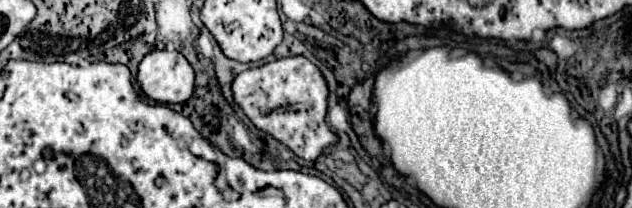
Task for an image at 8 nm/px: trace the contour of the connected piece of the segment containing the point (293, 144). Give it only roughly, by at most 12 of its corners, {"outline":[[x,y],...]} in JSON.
{"outline":[[305,57],[233,79],[257,129],[305,161],[337,141],[327,83]]}

